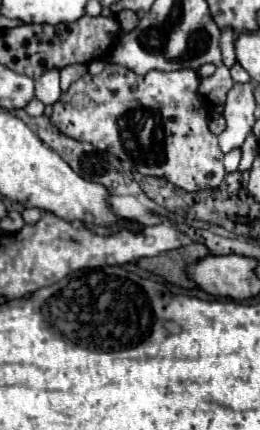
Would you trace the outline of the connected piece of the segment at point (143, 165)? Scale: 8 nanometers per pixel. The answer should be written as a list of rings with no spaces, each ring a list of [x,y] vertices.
[[[108,63],[100,75],[86,73],[54,103],[52,125],[66,137],[92,143],[130,161],[142,175],[164,177],[184,191],[214,189],[222,183],[224,155],[208,131],[208,109],[198,95],[196,71],[150,71],[136,75]]]

